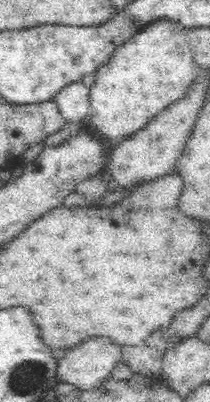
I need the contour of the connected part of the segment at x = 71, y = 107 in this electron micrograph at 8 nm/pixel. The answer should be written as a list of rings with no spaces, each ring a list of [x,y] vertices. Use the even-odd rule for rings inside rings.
[[[79,80],[60,89],[54,100],[61,110],[65,121],[78,122],[90,110],[91,86]]]

